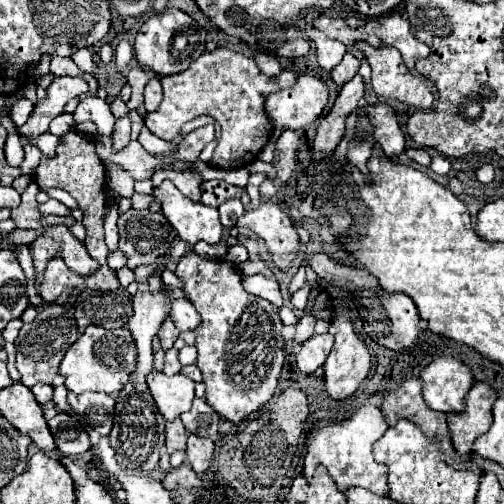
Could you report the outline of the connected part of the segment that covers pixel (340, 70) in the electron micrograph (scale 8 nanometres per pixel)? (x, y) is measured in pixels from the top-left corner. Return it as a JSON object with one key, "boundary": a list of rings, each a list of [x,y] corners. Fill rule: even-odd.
{"boundary":[[[345,54],[345,58],[341,60],[341,64],[335,68],[335,70],[331,70],[331,78],[335,80],[335,84],[345,84],[345,82],[349,82],[355,74],[357,74],[357,70],[359,70],[359,60],[353,56],[353,54]]]}

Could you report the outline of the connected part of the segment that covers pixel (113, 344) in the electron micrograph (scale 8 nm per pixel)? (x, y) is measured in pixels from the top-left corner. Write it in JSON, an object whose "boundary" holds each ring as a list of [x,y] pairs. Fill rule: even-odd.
{"boundary":[[[89,326],[81,338],[67,350],[59,372],[65,376],[65,386],[75,392],[105,392],[117,394],[131,380],[129,374],[137,366],[137,346],[127,328],[107,330],[101,326]]]}

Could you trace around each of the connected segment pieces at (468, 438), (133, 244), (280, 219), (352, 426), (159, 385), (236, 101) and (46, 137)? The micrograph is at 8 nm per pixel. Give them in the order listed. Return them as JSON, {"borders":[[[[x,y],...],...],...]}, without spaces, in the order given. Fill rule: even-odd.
{"borders":[[[[475,382],[465,396],[463,412],[449,416],[447,426],[451,434],[451,444],[459,456],[471,452],[473,442],[485,434],[493,422],[493,402],[495,390],[485,382]]],[[[131,208],[119,216],[117,226],[119,250],[127,256],[127,268],[131,270],[167,254],[179,240],[177,232],[161,212]]],[[[275,200],[263,202],[255,212],[245,212],[237,226],[249,228],[265,242],[275,268],[289,270],[295,264],[299,252],[299,234],[293,228],[287,212],[283,212]]],[[[369,404],[361,410],[357,410],[349,420],[343,422],[335,422],[327,428],[317,430],[311,438],[309,438],[309,446],[307,446],[307,454],[305,454],[305,468],[303,468],[303,476],[307,480],[313,478],[315,468],[317,466],[325,466],[329,476],[335,480],[337,488],[345,494],[349,488],[367,488],[369,492],[377,494],[377,496],[389,496],[389,486],[387,486],[387,466],[377,464],[373,458],[373,444],[385,434],[387,430],[387,422],[383,420],[383,414],[377,406]]],[[[153,370],[147,376],[147,386],[157,404],[157,410],[167,422],[173,422],[183,412],[187,412],[195,398],[195,382],[183,374],[165,376],[163,372]]],[[[217,48],[199,56],[187,72],[161,78],[163,102],[155,112],[145,118],[147,128],[161,140],[175,140],[185,122],[209,114],[221,126],[221,138],[217,142],[211,164],[215,168],[243,168],[257,160],[259,152],[267,144],[273,126],[265,114],[265,98],[281,90],[275,78],[265,76],[253,58],[247,58],[229,48]]],[[[45,132],[45,134],[37,136],[37,138],[25,138],[25,142],[37,146],[45,156],[55,156],[55,146],[57,146],[59,138],[53,136],[53,134],[49,134],[49,132]]]]}

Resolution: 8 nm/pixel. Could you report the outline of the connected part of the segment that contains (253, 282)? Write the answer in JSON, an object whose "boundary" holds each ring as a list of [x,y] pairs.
{"boundary":[[[255,274],[255,276],[247,276],[243,278],[243,288],[249,294],[255,294],[259,298],[269,300],[275,308],[281,308],[283,300],[281,300],[281,292],[279,292],[279,284],[271,278],[265,278],[263,274]]]}

